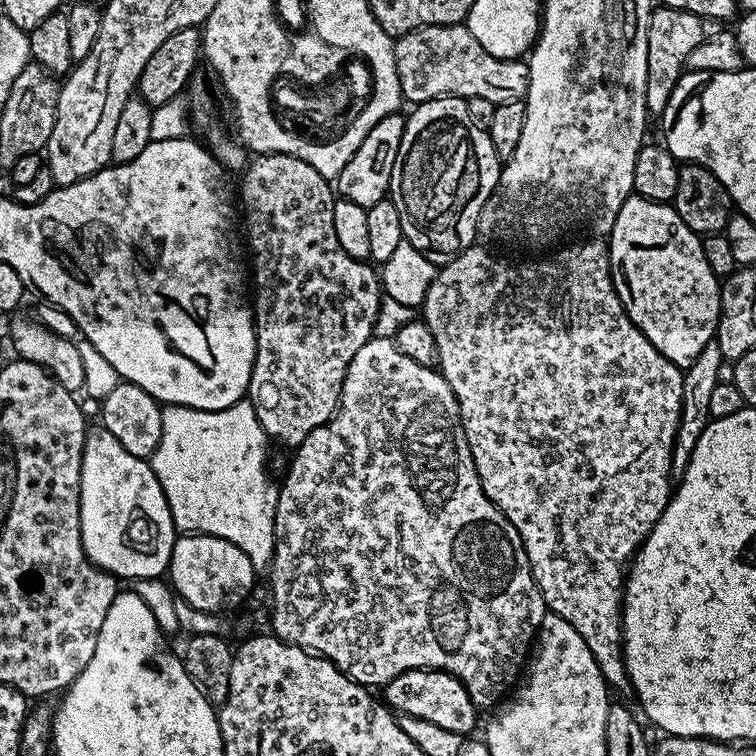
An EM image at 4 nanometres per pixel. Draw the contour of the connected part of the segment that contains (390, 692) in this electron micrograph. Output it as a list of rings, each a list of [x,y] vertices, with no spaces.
[[[412,668],[403,672],[383,685],[382,700],[393,713],[413,716],[426,722],[434,722],[445,730],[454,730],[465,734],[476,724],[478,709],[472,703],[470,694],[464,689],[464,683],[451,672]]]

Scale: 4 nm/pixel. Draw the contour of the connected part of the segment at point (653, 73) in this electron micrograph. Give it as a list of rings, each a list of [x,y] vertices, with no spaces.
[[[653,7],[652,17],[648,23],[648,73],[646,74],[646,106],[653,117],[663,117],[670,102],[670,94],[674,94],[676,83],[680,81],[685,71],[691,52],[708,39],[710,32],[709,29],[704,29],[704,24],[706,25],[705,17],[695,16],[693,12],[688,12],[684,8]]]

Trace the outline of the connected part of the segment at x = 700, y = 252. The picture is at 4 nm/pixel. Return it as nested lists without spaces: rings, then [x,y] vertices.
[[[633,194],[616,211],[616,221],[606,243],[616,293],[634,326],[674,366],[682,370],[691,366],[694,358],[714,339],[720,321],[721,281],[706,262],[703,239],[682,222],[671,203],[659,204]]]

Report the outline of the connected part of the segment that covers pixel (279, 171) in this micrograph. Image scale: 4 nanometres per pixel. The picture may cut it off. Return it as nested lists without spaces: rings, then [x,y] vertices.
[[[270,152],[257,155],[253,160],[256,161],[253,164],[251,161],[243,169],[244,181],[241,182],[240,188],[238,184],[238,204],[242,209],[242,228],[243,231],[244,228],[248,231],[246,248],[247,251],[248,248],[252,251],[250,280],[254,285],[254,319],[256,322],[256,357],[250,374],[246,399],[254,406],[258,414],[258,422],[264,428],[265,436],[271,438],[275,443],[277,440],[278,443],[285,444],[289,450],[295,450],[311,432],[318,430],[318,426],[322,426],[335,414],[336,407],[340,404],[346,370],[350,362],[354,362],[354,354],[358,354],[358,350],[366,346],[370,333],[375,329],[376,321],[380,319],[382,285],[377,269],[371,263],[350,258],[350,254],[346,254],[346,250],[342,250],[342,245],[338,243],[338,234],[334,234],[334,206],[337,197],[334,195],[334,188],[329,180],[322,178],[322,174],[318,174],[318,170],[310,166],[310,162],[302,162],[302,158]]]

